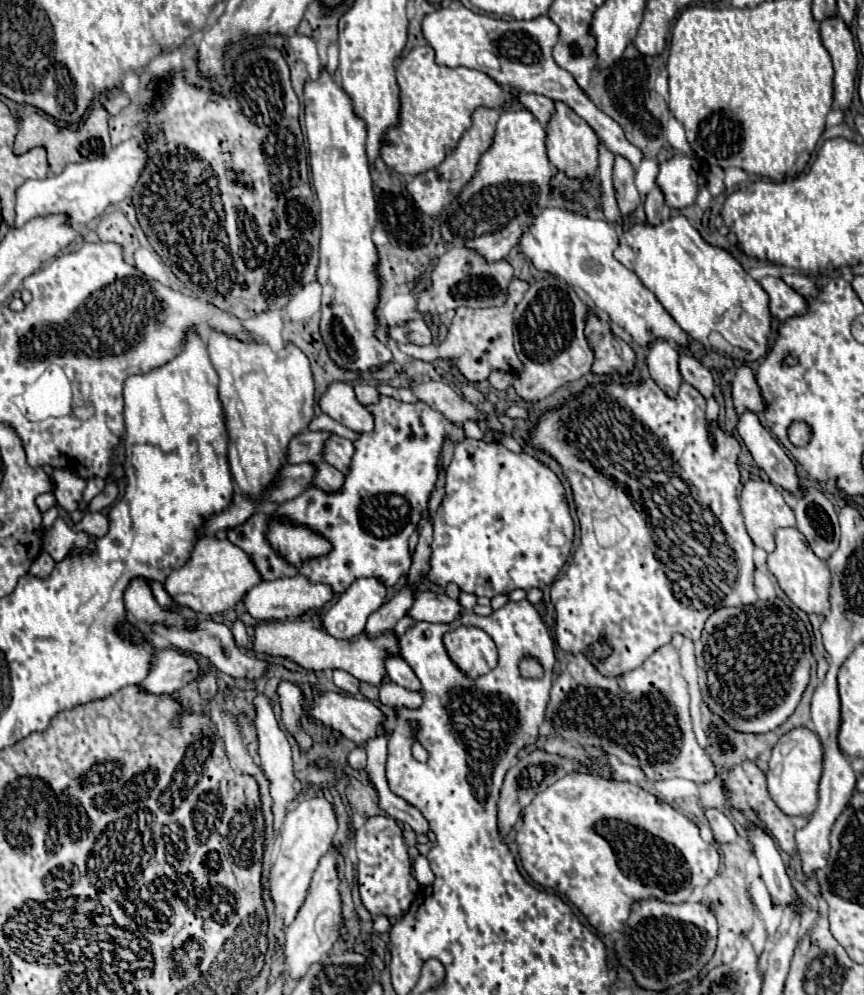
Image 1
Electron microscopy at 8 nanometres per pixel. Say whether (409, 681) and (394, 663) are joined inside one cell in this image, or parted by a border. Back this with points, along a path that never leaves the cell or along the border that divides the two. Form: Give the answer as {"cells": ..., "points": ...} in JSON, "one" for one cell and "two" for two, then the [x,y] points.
{"cells":"one","points":[[409,679]]}

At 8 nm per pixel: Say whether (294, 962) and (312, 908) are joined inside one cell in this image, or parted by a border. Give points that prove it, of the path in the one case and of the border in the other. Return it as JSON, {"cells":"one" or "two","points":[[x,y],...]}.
{"cells":"one","points":[[310,933]]}

